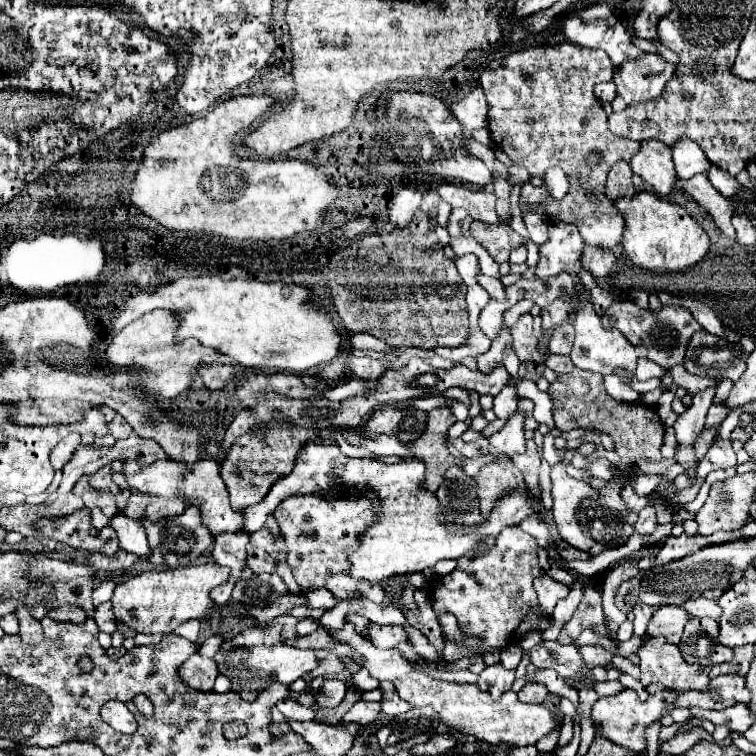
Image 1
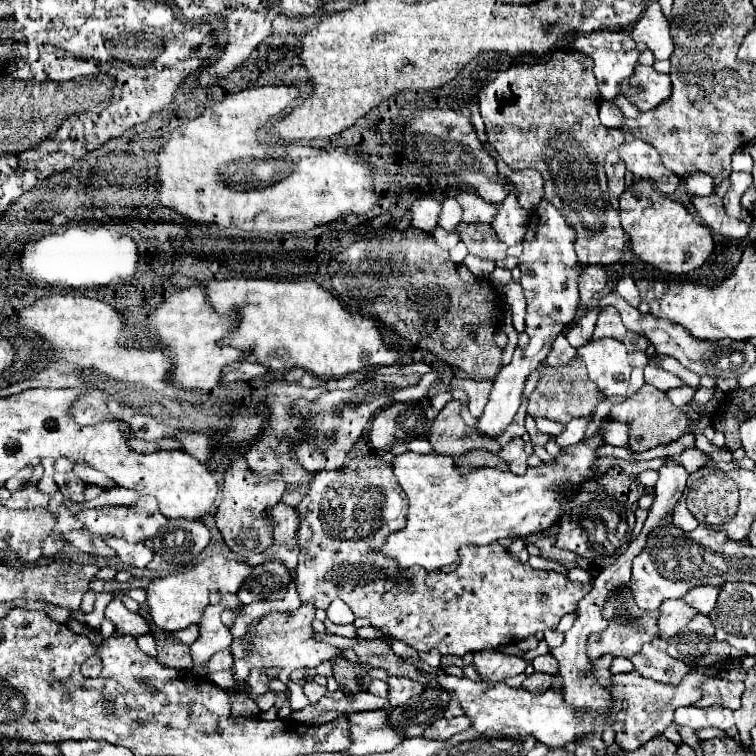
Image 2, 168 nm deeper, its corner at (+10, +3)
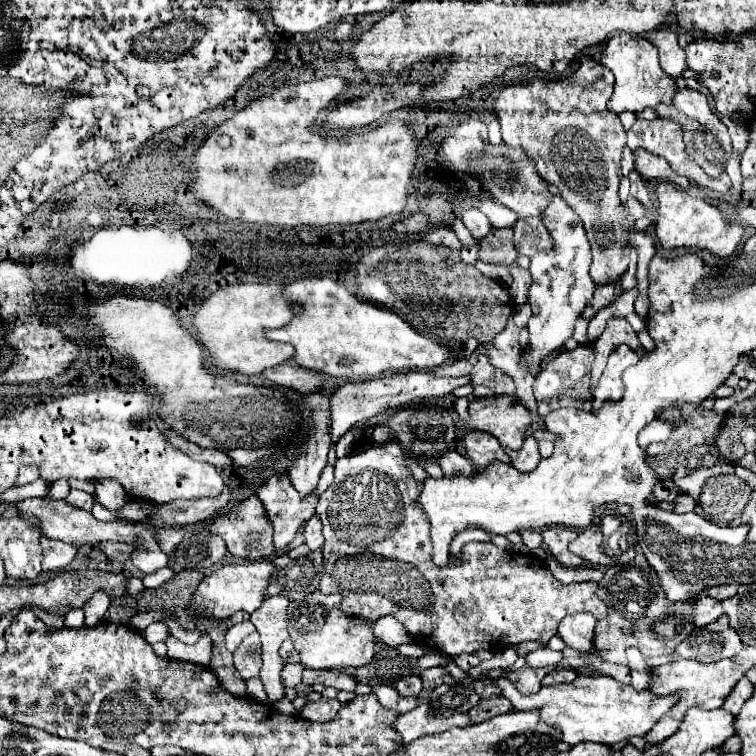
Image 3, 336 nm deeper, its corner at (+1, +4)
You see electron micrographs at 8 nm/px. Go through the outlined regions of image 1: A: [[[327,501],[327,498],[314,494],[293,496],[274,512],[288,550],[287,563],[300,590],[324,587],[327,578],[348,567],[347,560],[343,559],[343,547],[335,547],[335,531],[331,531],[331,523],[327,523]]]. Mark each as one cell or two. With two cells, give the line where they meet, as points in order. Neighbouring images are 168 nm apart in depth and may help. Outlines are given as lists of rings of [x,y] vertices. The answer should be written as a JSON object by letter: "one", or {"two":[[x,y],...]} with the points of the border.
{"A":"one"}

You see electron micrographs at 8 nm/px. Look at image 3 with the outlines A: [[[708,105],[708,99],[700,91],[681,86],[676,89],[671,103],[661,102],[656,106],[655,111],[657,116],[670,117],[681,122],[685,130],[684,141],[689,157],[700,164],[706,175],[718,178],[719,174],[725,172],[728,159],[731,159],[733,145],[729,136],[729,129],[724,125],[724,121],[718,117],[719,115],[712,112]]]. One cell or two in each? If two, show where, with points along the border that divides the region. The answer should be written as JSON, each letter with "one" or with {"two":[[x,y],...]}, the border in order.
{"A":"one"}

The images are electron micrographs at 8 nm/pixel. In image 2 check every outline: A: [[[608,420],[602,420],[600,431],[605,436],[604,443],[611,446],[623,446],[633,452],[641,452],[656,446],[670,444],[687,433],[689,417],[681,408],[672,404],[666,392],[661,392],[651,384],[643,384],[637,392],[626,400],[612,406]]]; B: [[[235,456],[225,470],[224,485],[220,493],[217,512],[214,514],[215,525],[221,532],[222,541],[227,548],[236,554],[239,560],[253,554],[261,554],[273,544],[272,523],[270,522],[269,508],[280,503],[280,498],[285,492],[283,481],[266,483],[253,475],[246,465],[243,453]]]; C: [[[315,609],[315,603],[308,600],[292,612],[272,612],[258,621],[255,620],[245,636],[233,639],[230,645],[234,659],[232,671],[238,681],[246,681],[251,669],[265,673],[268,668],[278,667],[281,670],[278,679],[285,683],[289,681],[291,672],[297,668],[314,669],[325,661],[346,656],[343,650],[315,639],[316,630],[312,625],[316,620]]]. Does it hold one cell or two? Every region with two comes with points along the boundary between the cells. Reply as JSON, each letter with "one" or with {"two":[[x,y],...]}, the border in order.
{"A":{"two":[[609,419],[621,421],[626,425],[629,435],[628,445]]},"B":"one","C":"one"}

